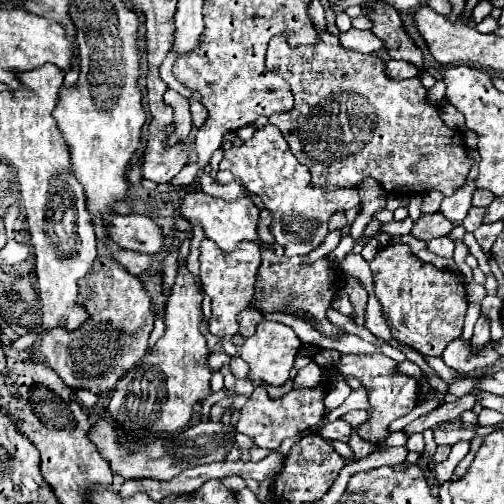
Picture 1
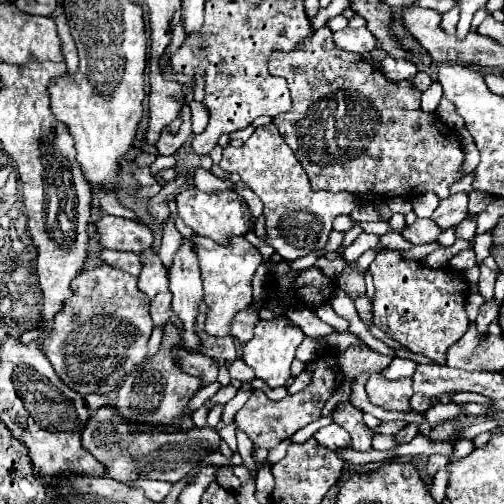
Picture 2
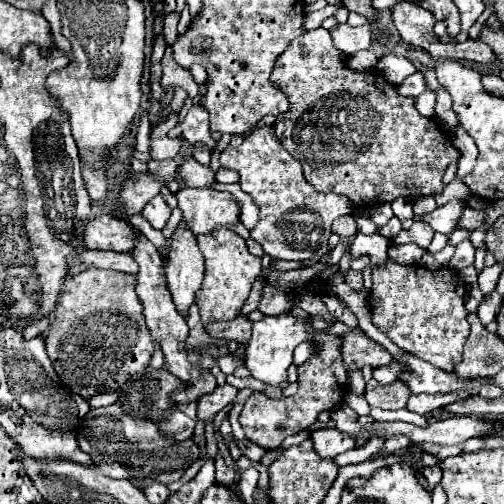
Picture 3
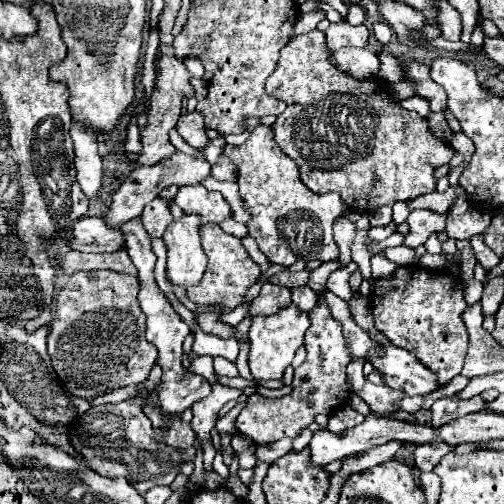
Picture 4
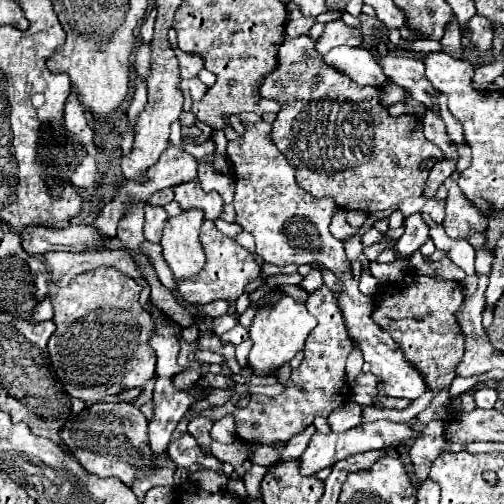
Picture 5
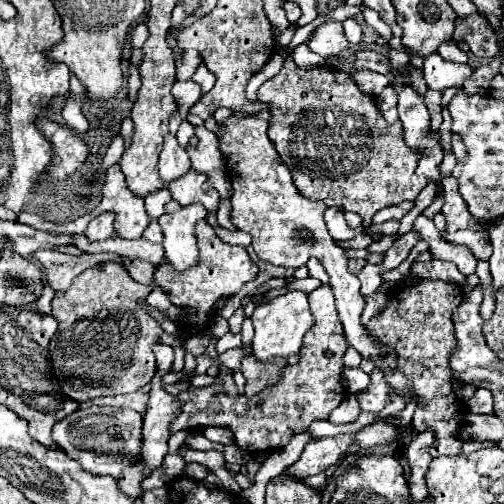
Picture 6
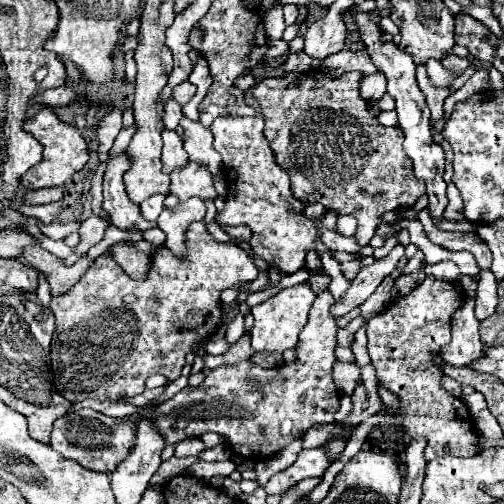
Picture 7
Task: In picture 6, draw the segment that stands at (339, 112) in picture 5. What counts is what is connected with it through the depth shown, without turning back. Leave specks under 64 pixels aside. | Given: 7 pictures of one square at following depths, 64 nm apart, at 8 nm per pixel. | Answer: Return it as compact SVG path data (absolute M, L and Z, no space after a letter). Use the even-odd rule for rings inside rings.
M288 56L282 70L258 88L258 100L270 106L268 138L272 140L282 162L290 168L298 192L304 198L322 200L326 206L336 206L342 212L360 214L364 230L372 226L372 216L378 210L396 206L404 200L414 202L428 184L424 176L416 176L414 172L420 156L416 156L416 152L408 150L404 144L400 122L388 124L382 118L382 112L376 108L376 100L360 92L356 80L342 70L326 66L300 70L292 62L292 56Z

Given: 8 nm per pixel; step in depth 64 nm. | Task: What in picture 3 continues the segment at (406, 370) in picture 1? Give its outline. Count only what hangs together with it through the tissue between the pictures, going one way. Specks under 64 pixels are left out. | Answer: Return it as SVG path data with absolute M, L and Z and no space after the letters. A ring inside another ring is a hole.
M392 364L392 366L380 366L380 368L374 368L374 378L380 380L380 384L390 384L396 380L396 376L402 372L402 366L400 364Z

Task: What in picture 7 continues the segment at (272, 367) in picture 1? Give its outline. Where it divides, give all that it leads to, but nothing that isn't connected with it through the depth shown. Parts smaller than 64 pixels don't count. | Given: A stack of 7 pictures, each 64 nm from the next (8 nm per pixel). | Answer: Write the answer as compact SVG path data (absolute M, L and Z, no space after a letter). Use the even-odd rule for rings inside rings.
M300 284L300 286L280 290L272 298L268 298L266 302L254 306L252 316L254 316L256 324L254 324L252 332L250 332L252 348L254 350L276 350L276 352L296 348L298 334L302 332L302 328L308 322L308 312L310 312L314 300L316 300L316 294L312 292L312 288L306 286L306 284Z

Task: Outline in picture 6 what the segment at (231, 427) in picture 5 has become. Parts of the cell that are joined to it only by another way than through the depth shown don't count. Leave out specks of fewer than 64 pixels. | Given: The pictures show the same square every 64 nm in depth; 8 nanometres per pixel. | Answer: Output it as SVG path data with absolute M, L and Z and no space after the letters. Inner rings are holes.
M207 427L204 429L203 434L208 440L223 445L232 444L234 442L233 434L228 428Z

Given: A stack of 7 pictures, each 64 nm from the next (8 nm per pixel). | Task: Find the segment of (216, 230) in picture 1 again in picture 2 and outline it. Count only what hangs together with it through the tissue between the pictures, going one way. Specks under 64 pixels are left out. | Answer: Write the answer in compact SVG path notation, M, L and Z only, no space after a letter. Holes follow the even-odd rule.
M184 188L176 196L176 202L178 202L178 216L186 226L194 230L194 234L224 242L228 236L244 236L244 232L250 230L250 212L236 192L206 194L200 192L198 188Z

